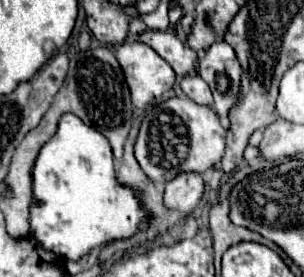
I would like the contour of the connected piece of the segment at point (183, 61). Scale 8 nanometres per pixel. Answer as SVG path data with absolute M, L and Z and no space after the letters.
M146 29L144 33L140 33L136 37L136 41L150 45L162 59L166 59L170 63L170 67L174 69L174 73L178 77L184 77L184 75L194 71L196 51L190 49L188 43L180 41L174 33Z

